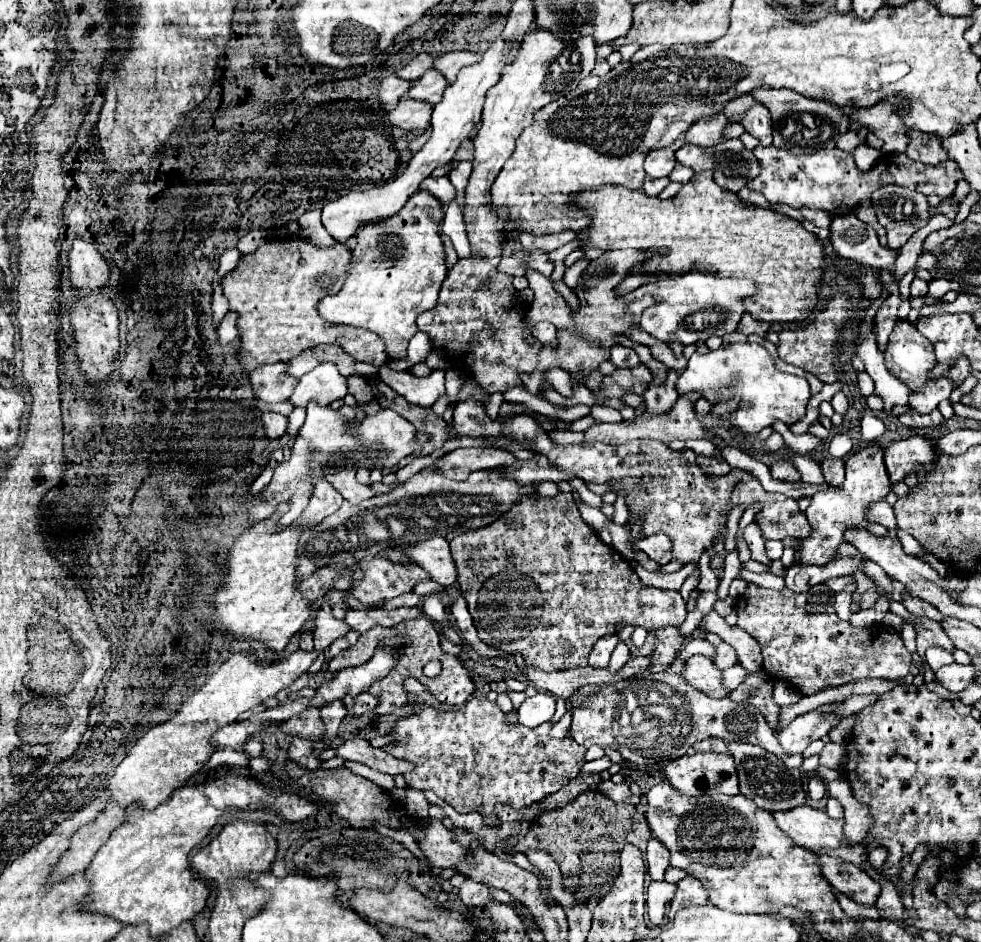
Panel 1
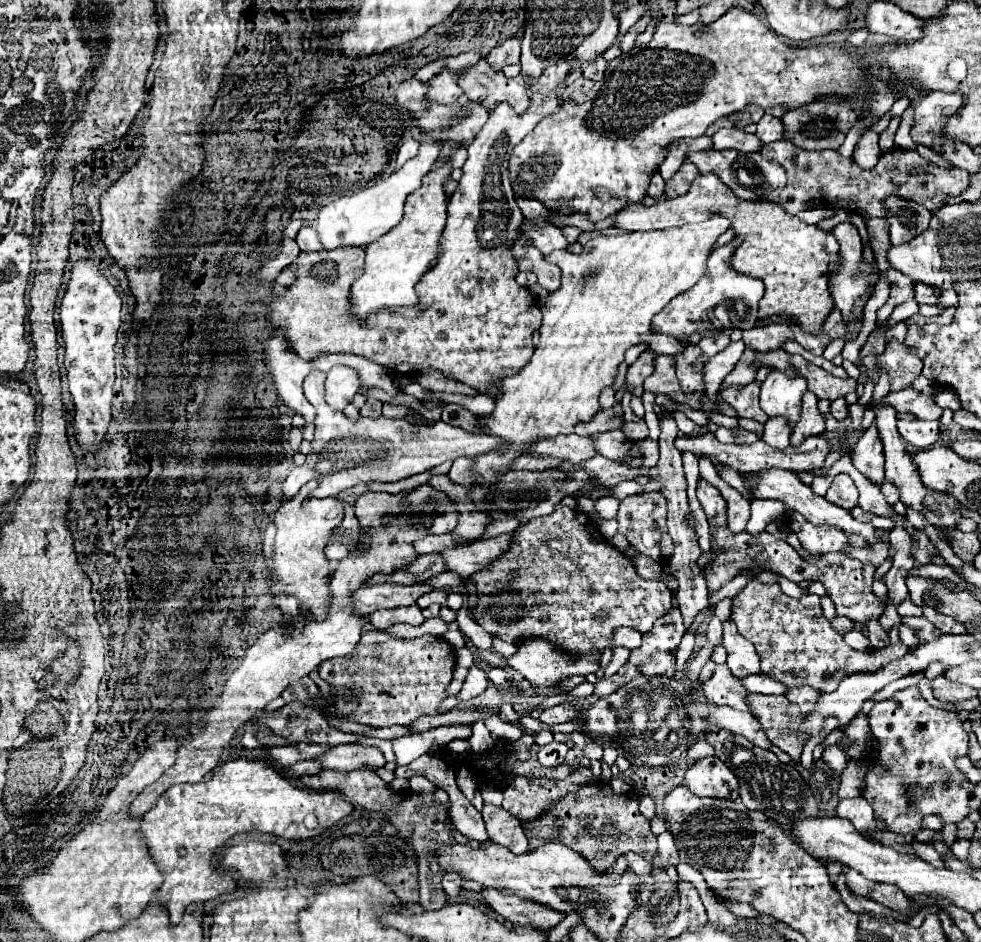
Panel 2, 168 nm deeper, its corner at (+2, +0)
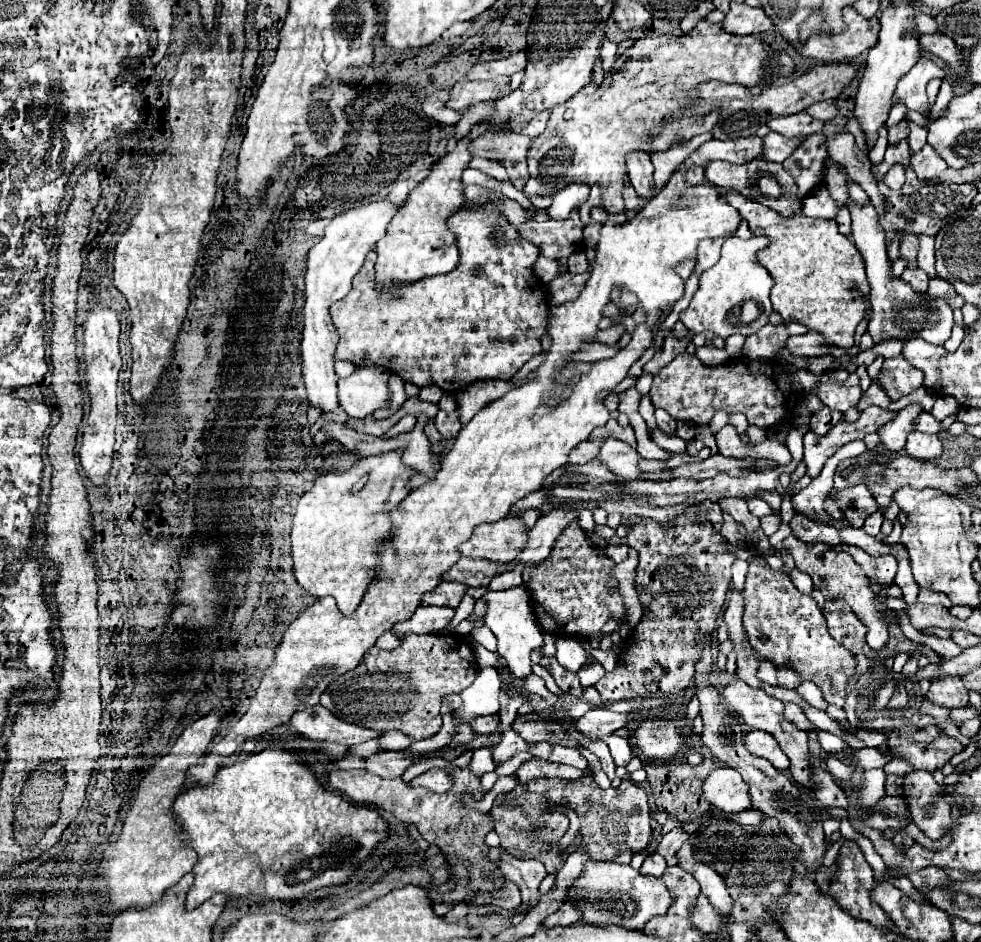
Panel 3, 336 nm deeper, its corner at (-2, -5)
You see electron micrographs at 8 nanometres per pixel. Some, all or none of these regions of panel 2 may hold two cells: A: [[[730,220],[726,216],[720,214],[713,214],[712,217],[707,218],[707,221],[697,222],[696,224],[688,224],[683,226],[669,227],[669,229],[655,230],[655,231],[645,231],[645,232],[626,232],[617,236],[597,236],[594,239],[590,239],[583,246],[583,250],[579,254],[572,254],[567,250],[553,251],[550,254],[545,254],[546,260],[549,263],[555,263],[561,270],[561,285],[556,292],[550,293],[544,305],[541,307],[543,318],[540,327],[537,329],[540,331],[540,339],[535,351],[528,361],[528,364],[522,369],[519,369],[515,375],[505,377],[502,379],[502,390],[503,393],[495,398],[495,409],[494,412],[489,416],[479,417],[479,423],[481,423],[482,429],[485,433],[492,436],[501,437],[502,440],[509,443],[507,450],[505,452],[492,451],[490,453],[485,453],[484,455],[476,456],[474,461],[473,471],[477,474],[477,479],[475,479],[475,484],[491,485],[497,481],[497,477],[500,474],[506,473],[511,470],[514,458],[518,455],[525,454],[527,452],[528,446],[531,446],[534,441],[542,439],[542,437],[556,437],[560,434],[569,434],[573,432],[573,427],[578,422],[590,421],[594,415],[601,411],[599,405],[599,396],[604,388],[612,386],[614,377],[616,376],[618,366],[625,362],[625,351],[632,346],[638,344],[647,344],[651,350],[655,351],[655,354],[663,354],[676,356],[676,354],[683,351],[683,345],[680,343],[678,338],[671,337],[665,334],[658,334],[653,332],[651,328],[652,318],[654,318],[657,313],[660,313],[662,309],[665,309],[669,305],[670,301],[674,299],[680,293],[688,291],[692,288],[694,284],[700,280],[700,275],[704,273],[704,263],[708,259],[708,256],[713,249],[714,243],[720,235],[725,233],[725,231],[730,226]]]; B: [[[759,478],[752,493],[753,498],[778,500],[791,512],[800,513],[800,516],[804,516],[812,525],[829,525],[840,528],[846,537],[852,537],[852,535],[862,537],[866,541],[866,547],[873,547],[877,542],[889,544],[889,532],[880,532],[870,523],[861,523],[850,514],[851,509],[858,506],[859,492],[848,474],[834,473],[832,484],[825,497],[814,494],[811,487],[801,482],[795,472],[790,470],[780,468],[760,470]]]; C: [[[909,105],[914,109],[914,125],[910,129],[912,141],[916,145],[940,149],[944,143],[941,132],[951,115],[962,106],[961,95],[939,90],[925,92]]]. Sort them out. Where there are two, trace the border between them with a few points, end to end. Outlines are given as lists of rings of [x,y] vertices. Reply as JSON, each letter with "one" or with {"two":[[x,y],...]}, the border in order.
{"A":"one","B":{"two":[[826,497],[829,502],[846,508],[849,511]]},"C":"one"}

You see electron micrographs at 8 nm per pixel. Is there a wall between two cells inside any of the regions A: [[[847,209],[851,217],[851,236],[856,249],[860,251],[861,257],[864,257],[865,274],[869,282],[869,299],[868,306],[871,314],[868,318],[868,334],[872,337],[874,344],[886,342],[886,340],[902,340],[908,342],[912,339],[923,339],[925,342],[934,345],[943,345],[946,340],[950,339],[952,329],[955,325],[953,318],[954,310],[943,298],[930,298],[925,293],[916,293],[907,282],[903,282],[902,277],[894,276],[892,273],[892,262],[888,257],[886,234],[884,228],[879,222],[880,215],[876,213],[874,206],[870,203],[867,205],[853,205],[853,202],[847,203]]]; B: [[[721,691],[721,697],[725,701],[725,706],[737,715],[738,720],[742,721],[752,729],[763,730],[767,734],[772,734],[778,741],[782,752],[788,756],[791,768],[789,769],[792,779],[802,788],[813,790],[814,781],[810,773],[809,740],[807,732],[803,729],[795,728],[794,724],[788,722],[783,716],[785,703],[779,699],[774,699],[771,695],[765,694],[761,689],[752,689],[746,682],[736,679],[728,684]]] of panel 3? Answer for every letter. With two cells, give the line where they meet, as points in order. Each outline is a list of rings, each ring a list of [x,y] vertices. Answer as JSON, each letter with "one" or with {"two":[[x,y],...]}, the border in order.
{"A":"one","B":"one"}

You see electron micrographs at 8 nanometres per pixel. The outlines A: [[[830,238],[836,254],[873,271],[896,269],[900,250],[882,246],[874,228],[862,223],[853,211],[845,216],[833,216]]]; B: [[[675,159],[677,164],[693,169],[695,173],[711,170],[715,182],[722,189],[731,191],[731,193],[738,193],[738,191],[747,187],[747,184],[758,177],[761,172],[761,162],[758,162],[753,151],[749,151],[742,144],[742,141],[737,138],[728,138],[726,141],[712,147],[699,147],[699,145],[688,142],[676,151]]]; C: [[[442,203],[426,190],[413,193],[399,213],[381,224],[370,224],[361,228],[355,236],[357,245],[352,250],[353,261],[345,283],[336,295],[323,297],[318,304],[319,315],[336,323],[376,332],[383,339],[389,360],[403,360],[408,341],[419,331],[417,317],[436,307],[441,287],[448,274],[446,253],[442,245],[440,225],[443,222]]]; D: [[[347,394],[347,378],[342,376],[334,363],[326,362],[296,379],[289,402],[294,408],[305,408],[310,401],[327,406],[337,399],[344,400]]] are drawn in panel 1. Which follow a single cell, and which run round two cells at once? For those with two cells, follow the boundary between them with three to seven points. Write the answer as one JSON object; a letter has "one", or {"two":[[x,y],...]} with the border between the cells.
{"A":"one","B":"one","C":"one","D":"one"}

